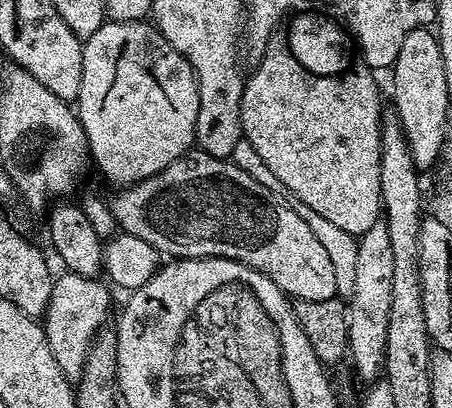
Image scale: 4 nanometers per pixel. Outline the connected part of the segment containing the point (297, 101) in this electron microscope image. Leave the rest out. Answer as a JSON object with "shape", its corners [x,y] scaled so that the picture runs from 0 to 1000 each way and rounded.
{"shape":[[[608,76],[577,123],[580,152],[562,181],[542,191],[535,211],[531,292],[535,331],[584,390],[584,402],[608,424],[637,468],[681,498],[690,517],[743,547],[759,566],[799,576],[814,566],[847,525],[841,400],[845,397],[845,238],[836,230],[830,172],[792,154],[743,189],[695,184],[670,164],[662,135],[642,123],[644,93]]]}

